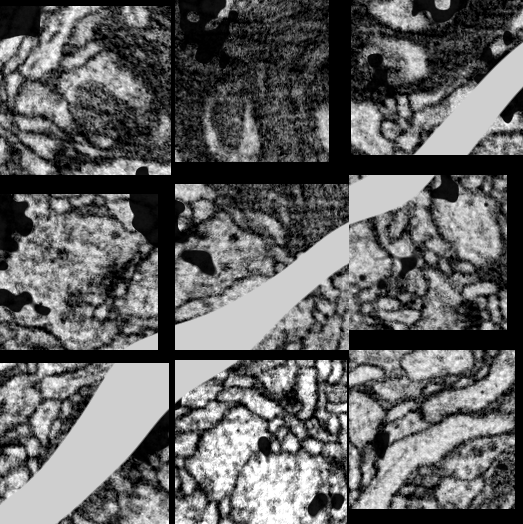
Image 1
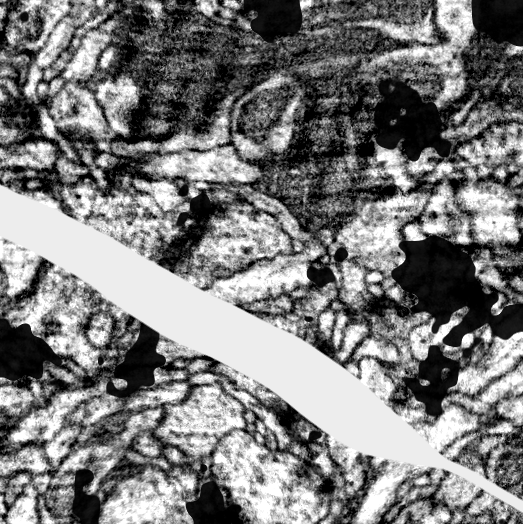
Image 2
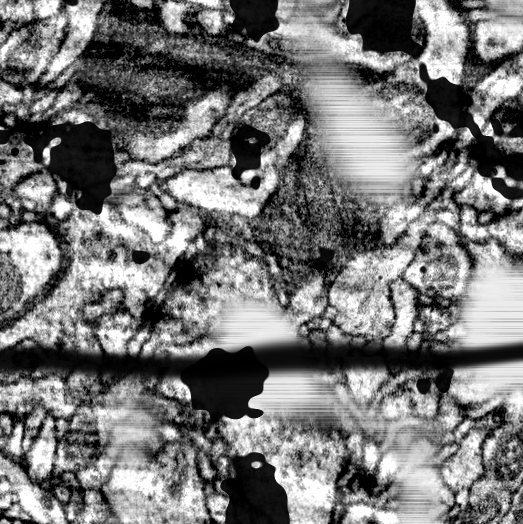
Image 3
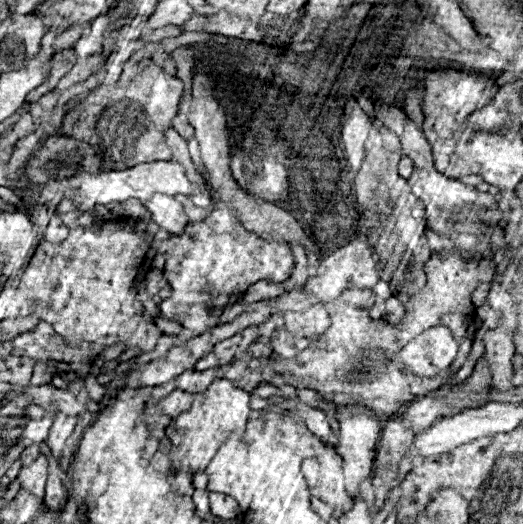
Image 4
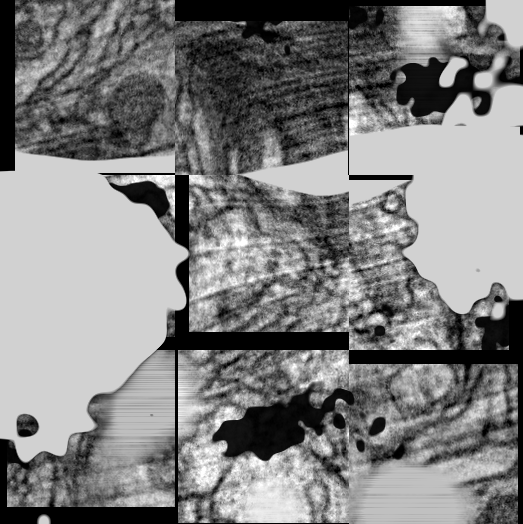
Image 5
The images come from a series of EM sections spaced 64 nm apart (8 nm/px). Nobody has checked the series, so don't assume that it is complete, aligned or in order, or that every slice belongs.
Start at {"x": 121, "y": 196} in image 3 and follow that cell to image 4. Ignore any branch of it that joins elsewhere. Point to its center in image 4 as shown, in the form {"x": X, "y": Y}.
{"x": 167, "y": 212}

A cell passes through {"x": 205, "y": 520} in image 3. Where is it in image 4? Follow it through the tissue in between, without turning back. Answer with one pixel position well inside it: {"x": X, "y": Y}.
{"x": 130, "y": 496}

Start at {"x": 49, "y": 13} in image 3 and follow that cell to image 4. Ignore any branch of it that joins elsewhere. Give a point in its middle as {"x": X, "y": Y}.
{"x": 10, "y": 2}

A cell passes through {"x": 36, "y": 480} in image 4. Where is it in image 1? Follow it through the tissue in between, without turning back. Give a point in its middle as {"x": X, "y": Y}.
{"x": 14, "y": 454}

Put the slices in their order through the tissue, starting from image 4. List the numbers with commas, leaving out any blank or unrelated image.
4, 5, 1, 2, 3

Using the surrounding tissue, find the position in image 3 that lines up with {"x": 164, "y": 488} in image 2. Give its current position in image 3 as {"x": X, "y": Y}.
{"x": 165, "y": 459}

